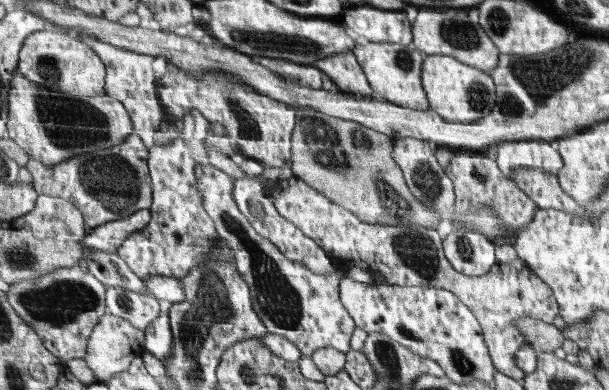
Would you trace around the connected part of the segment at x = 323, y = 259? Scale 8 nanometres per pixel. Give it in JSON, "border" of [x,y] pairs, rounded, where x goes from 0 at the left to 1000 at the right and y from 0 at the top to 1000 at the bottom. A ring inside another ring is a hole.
{"border":[[[409,454],[402,462],[386,462],[386,521],[391,523],[394,538],[399,538],[399,549],[406,549],[406,559],[412,559],[419,592],[448,621],[458,644],[471,654],[471,662],[498,674],[517,703],[540,705],[553,697],[553,685],[542,654],[514,610],[502,605],[484,572],[456,544],[450,513],[442,505],[437,487],[429,482],[422,462]]]}

